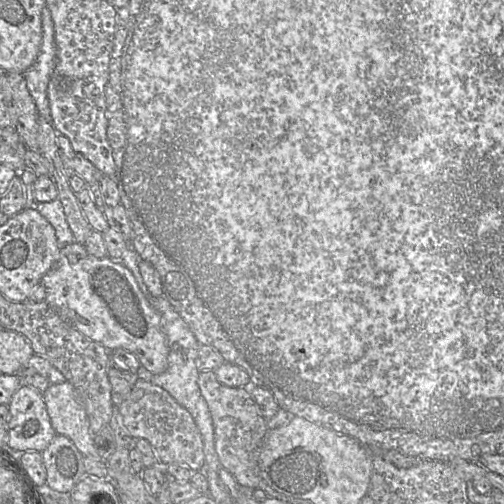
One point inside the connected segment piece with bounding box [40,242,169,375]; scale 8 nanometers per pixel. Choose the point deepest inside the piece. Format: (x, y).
(100, 297)

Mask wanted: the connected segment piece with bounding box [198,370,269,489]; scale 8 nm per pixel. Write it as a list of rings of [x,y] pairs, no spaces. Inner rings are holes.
[[[212,370],[200,373],[198,386],[212,417],[214,447],[221,467],[231,473],[239,486],[257,489],[261,482],[259,460],[269,429],[268,421],[260,414],[251,395],[250,386],[226,386],[217,380]]]

